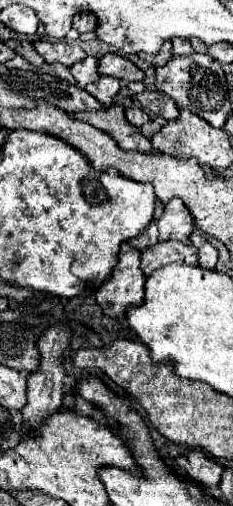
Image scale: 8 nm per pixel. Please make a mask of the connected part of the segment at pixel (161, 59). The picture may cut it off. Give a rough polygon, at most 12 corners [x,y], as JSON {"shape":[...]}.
{"shape":[[166,42],[158,54],[144,54],[154,66],[164,66],[172,58],[172,42]]}

